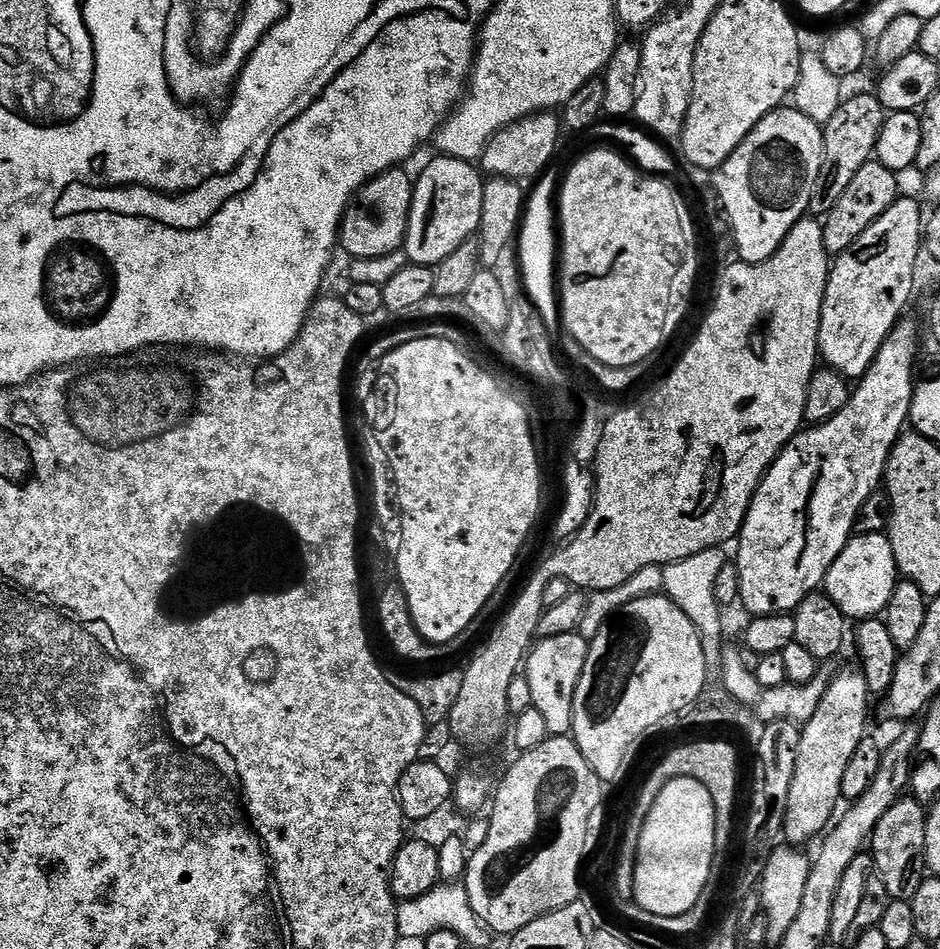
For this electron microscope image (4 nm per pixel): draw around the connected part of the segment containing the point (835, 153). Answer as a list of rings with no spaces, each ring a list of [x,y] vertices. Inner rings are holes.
[[[864,92],[861,96],[850,95],[844,98],[834,116],[825,122],[824,149],[822,150],[822,170],[818,170],[818,182],[814,182],[814,191],[810,194],[810,206],[808,212],[813,217],[823,218],[830,210],[834,210],[834,205],[838,198],[846,191],[846,186],[850,186],[850,181],[866,162],[873,159],[878,142],[878,134],[884,125],[886,110],[882,106],[879,95]]]

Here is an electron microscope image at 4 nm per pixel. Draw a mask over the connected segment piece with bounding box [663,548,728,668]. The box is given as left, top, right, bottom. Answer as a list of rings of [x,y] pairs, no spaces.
[[[720,548],[700,551],[690,558],[682,559],[678,563],[672,563],[663,567],[663,591],[668,599],[675,602],[679,609],[692,622],[699,631],[702,642],[703,654],[710,668],[717,667],[721,658],[721,646],[724,641],[722,634],[721,605],[714,598],[714,581],[718,576],[718,570],[728,562],[727,556]]]

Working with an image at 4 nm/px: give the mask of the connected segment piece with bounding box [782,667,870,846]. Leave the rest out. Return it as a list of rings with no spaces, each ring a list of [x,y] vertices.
[[[852,667],[845,672],[836,672],[814,716],[802,724],[794,780],[790,782],[782,829],[783,839],[788,839],[785,841],[789,845],[804,846],[800,844],[816,835],[819,837],[833,823],[837,815],[836,803],[842,800],[842,770],[850,763],[854,750],[858,750],[858,742],[866,739],[864,727],[868,724],[868,700],[870,693],[866,678],[859,670]]]

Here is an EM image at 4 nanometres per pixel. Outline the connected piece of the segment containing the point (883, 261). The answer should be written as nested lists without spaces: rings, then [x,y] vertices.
[[[896,199],[890,210],[886,210],[886,214],[882,214],[882,218],[878,218],[878,222],[874,222],[866,234],[862,234],[862,238],[853,242],[830,264],[820,319],[819,359],[849,382],[859,381],[866,374],[868,367],[875,362],[878,350],[905,315],[904,307],[912,300],[912,287],[916,284],[916,259],[920,252],[922,256],[922,216],[920,220],[918,201],[904,199]]]

